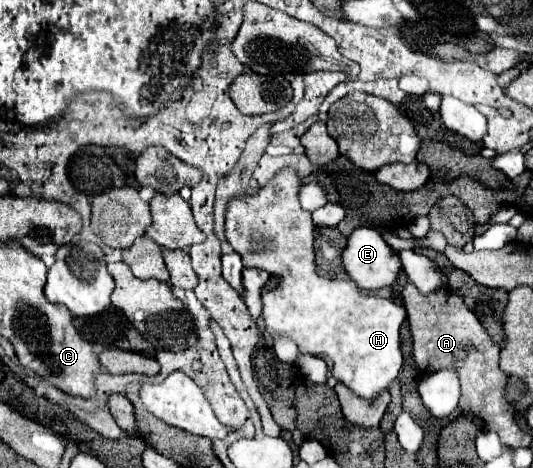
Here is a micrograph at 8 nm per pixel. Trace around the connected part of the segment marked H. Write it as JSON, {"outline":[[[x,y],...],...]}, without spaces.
{"outline":[[[294,168],[280,170],[266,186],[254,194],[240,194],[228,202],[226,208],[226,240],[242,256],[244,266],[262,268],[272,276],[278,276],[278,286],[262,294],[264,302],[264,324],[270,336],[286,334],[290,336],[300,352],[310,352],[326,360],[332,368],[332,376],[354,390],[358,396],[374,400],[382,390],[386,390],[398,376],[402,368],[400,352],[400,326],[406,318],[406,310],[392,299],[358,292],[360,288],[352,280],[328,280],[320,278],[314,270],[314,224],[310,212],[300,208],[298,194],[302,188],[302,178]]]}

